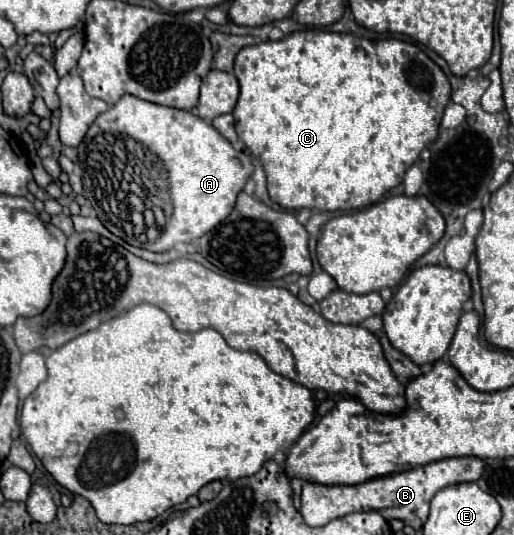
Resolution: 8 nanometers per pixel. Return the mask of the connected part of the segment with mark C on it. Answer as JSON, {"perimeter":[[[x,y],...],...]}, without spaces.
{"perimeter":[[[300,30],[284,36],[278,42],[262,42],[256,46],[246,46],[238,52],[234,62],[234,76],[240,84],[240,98],[238,98],[238,116],[234,114],[236,126],[238,126],[238,138],[246,144],[246,148],[262,162],[266,176],[268,176],[268,192],[274,204],[278,204],[284,210],[322,210],[322,212],[334,212],[334,210],[356,210],[364,208],[368,204],[378,202],[388,190],[396,188],[400,180],[404,178],[404,172],[418,162],[420,152],[436,140],[438,126],[444,114],[444,108],[450,102],[450,82],[446,74],[414,44],[386,38],[386,40],[368,40],[358,38],[352,34],[336,34],[336,32],[324,32],[324,30]]]}

